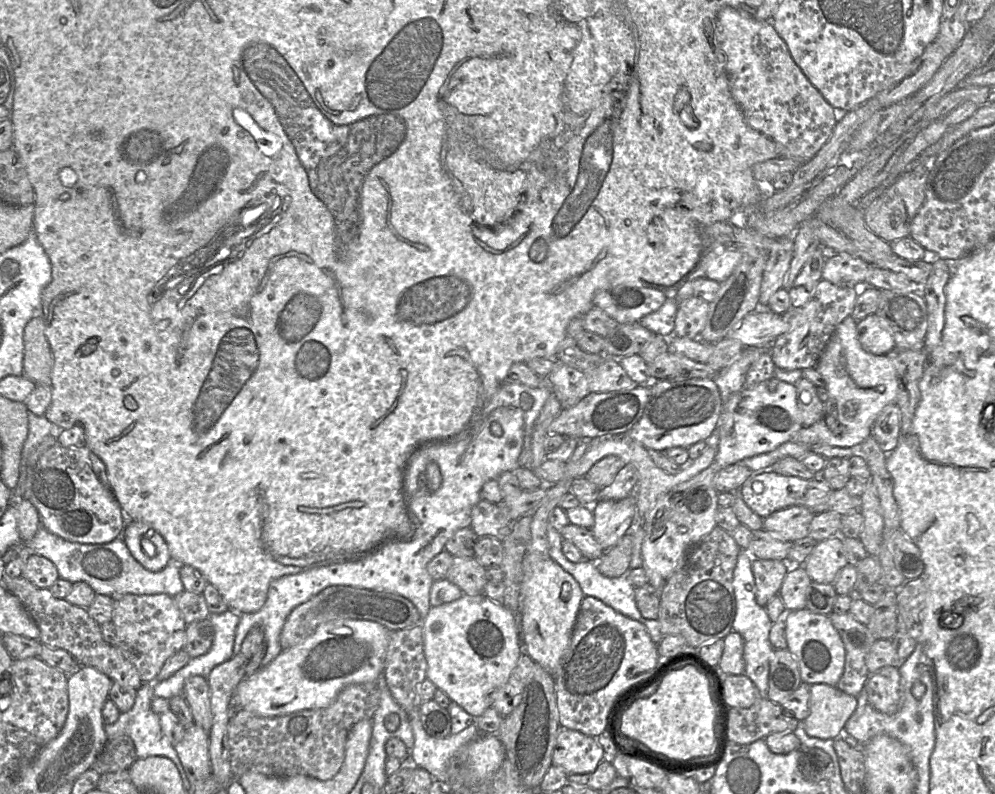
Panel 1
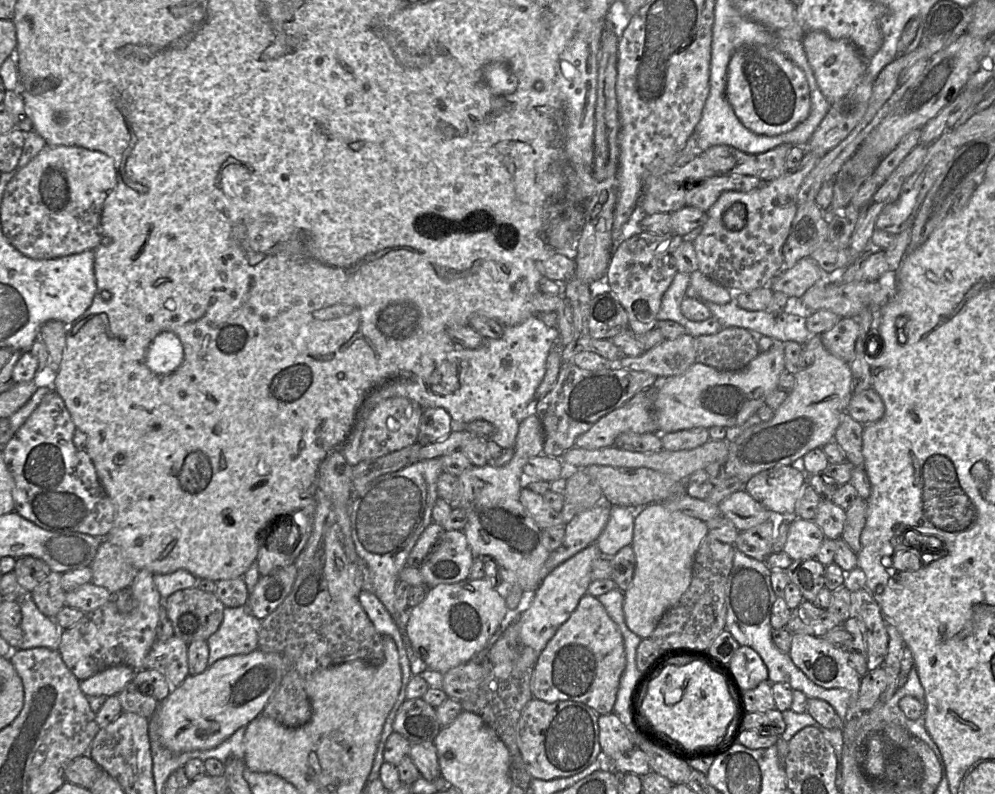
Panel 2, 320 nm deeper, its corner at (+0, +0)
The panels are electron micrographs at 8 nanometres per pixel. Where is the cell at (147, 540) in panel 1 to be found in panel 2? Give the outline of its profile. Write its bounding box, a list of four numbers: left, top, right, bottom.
[57,569,163,681]

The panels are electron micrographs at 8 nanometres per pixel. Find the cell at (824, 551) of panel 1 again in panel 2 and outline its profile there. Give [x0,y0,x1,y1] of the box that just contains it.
[783,516,825,559]

